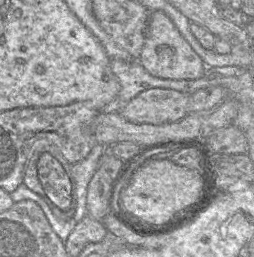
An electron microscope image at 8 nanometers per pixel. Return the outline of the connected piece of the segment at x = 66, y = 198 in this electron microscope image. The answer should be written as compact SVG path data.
M43 152L37 162L38 179L53 204L67 211L72 208L72 181L70 176L55 158Z

